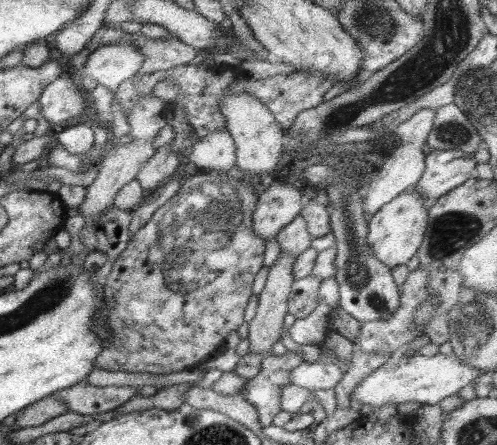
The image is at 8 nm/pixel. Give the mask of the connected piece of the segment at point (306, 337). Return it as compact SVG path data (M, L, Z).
M320 302L317 309L306 318L296 319L294 324L288 328L290 338L300 345L322 345L327 337L330 325L328 314L330 307L325 302Z

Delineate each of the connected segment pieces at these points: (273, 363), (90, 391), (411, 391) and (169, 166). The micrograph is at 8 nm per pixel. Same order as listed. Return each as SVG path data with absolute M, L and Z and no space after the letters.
M290 351L282 355L265 356L260 372L238 392L256 408L263 427L271 427L273 418L281 411L281 388L288 385L289 370L303 362L301 354Z
M80 382L54 395L67 406L68 411L93 415L114 411L136 396L137 390L139 387L135 386L96 386Z
M401 345L400 350L394 351L380 368L371 372L358 384L351 392L351 396L358 402L378 408L390 403L399 405L401 402L419 402L420 405L439 404L440 400L456 395L464 386L468 384L475 386L478 382L476 378L480 375L474 367L463 363L463 360L454 353L404 357Z
M172 142L165 143L157 148L153 157L143 163L137 179L146 194L154 190L154 187L157 187L165 178L180 174L181 168L176 155Z

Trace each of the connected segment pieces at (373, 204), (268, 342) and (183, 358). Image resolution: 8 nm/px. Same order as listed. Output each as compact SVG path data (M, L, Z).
M424 108L413 114L409 119L401 122L395 129L394 134L401 140L400 146L388 156L386 162L374 169L367 180L361 185L362 204L364 204L364 218L366 224L376 215L376 212L400 196L406 189L414 189L425 169L425 156L427 155L426 139L433 127L435 109Z
M281 252L278 260L274 262L274 266L269 268L269 274L266 280L266 286L259 294L258 307L256 315L249 322L249 352L262 354L272 351L273 345L281 341L282 325L284 324L284 316L287 314L287 300L292 290L292 283L295 282L292 276L292 265L294 258L291 254Z
M204 170L197 175L184 177L180 192L166 204L160 206L150 218L150 222L144 224L143 228L140 228L131 236L128 246L117 256L114 267L105 279L106 284L102 288L102 296L104 298L104 309L108 309L108 324L112 328L113 335L107 340L98 338L101 350L94 361L96 369L165 375L184 369L197 368L200 364L220 353L220 350L226 344L226 338L232 330L238 331L239 326L244 321L244 309L248 304L248 299L253 294L253 282L263 266L265 242L260 236L254 234L252 228L256 206L257 198L254 195L254 185L250 181L246 182L246 179L236 177L234 173Z

